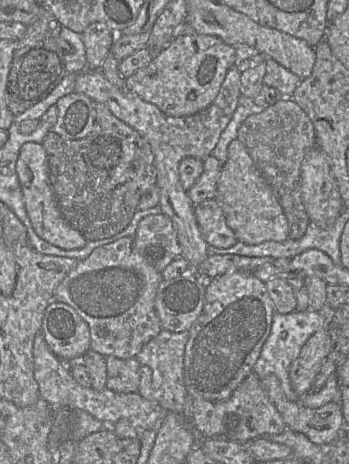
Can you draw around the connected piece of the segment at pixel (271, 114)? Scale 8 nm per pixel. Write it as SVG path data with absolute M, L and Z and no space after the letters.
M281 98L263 112L248 116L237 132L239 140L247 149L259 172L274 192L289 226L289 238L301 238L310 222L301 199L301 164L305 154L316 146L316 134L313 123L307 114L292 98Z

